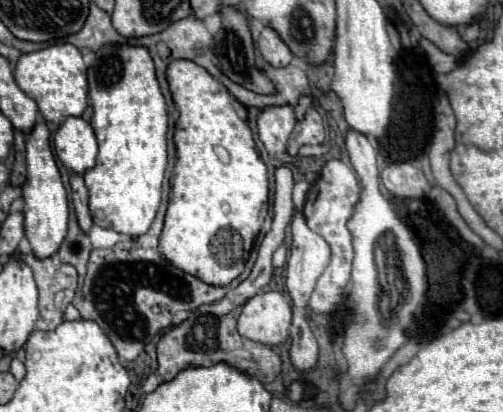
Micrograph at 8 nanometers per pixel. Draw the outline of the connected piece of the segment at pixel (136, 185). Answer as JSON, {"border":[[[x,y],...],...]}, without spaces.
{"border":[[[107,44],[95,54],[95,62],[87,72],[89,98],[93,106],[91,124],[97,134],[99,154],[91,170],[83,174],[85,186],[89,188],[89,210],[91,218],[101,228],[113,228],[115,232],[131,238],[143,236],[161,202],[161,184],[167,166],[167,106],[155,78],[155,64],[143,46],[115,46]]]}

